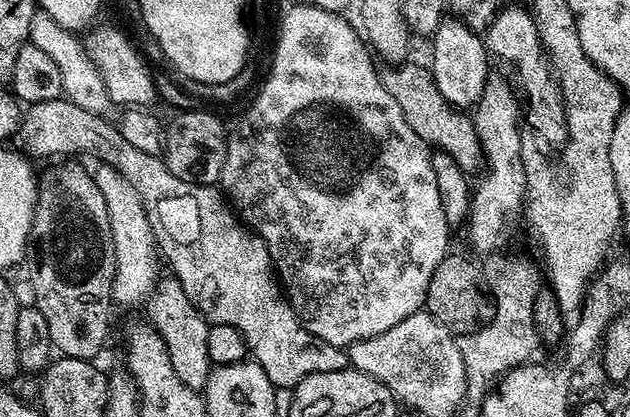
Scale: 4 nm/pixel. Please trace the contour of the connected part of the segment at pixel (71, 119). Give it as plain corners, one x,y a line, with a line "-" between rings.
63,96
28,105
20,118
18,141
24,144
23,152
33,158
72,159
80,155
76,153
97,157
95,160
99,164
114,167
114,171
118,171
126,183
133,185
148,213
163,260
167,268
168,265
172,268
169,269
171,276
182,283
187,299
207,318
209,324
232,326
243,335
249,354
259,363
273,386
292,389
308,375
344,370
349,366
348,355
343,348
318,339
306,331
297,319
276,276
268,244
241,222
219,188
211,189
211,184
208,183
178,179
178,175
169,171
160,157
146,155
146,151
138,151
138,147
134,147
127,139
122,139
119,128
109,118
84,111

